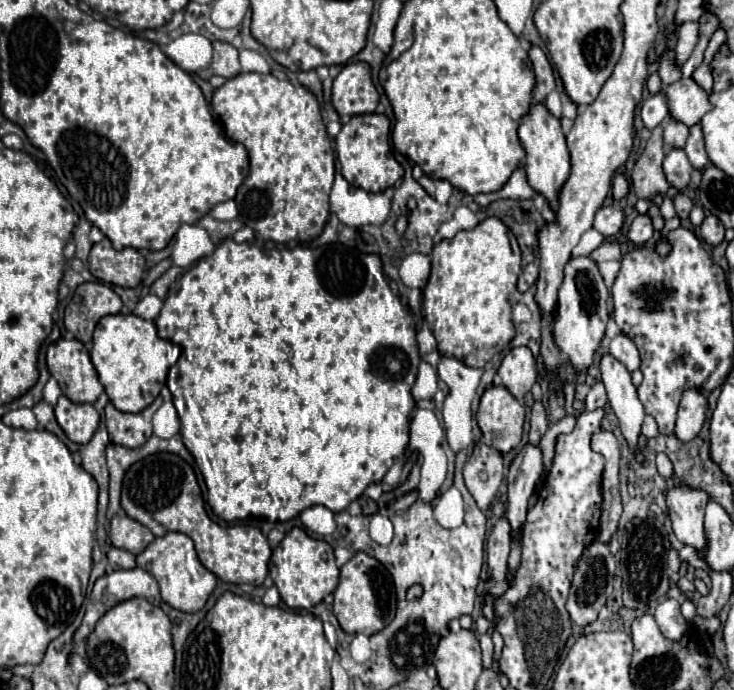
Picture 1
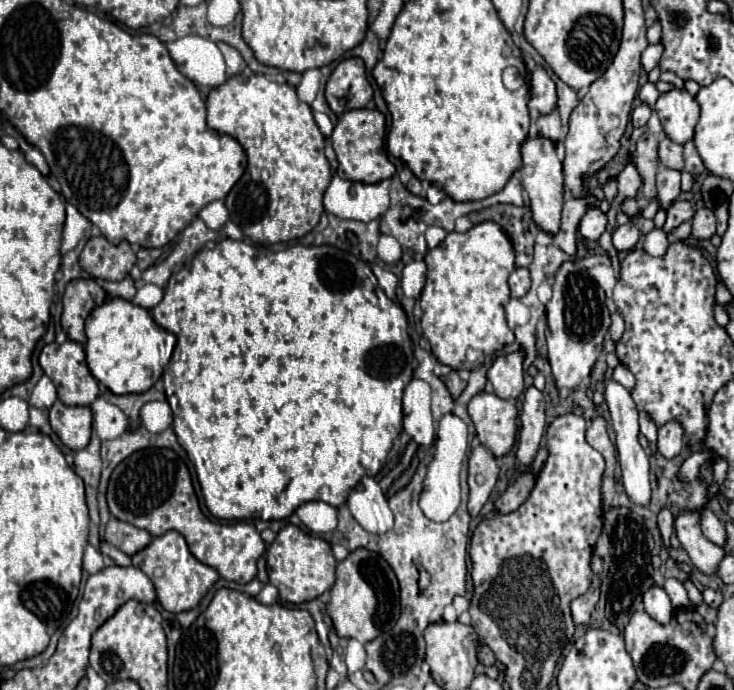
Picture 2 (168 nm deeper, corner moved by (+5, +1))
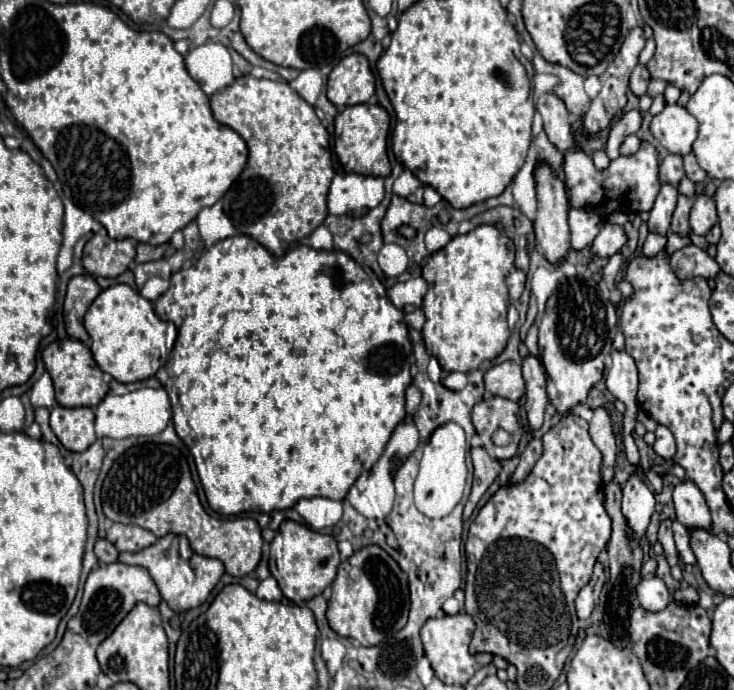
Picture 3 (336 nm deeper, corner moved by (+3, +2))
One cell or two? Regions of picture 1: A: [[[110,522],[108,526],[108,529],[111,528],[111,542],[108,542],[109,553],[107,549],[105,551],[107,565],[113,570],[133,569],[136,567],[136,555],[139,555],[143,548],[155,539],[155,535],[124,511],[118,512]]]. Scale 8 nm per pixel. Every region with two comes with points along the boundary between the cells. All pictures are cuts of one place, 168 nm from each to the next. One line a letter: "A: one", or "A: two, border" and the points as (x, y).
A: two, border (109, 545), (124, 548), (135, 556)

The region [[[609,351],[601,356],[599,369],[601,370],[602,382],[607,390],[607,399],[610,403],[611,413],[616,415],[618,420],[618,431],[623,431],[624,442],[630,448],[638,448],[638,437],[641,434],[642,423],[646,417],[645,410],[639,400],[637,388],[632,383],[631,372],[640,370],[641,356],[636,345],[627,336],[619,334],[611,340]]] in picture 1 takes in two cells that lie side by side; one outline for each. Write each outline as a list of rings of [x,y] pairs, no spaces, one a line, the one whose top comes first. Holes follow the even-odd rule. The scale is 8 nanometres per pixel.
[[[619,334],[611,340],[609,352],[627,367],[629,372],[640,370],[641,356],[636,345],[627,336]]]
[[[605,351],[600,359],[602,382],[607,390],[607,399],[611,413],[618,420],[618,431],[623,431],[624,442],[630,448],[638,448],[638,437],[642,423],[646,417],[645,410],[639,400],[637,388],[632,383],[631,372],[611,352]]]

